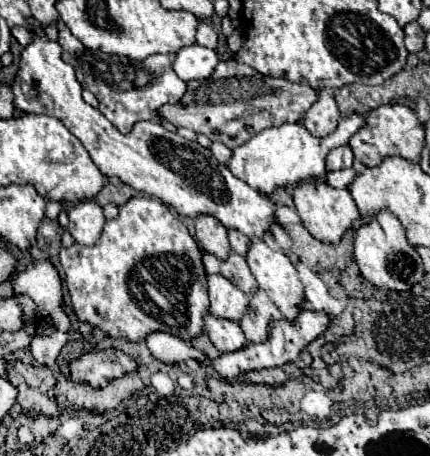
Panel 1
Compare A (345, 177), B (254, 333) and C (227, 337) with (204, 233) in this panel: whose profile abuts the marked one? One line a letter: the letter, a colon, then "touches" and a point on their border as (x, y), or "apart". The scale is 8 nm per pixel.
A: apart
B: apart
C: apart

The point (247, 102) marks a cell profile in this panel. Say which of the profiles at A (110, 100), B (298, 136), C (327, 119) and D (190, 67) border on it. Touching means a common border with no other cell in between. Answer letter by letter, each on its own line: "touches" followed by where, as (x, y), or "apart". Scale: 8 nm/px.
A: touches (171, 103)
B: touches (264, 130)
C: touches (311, 105)
D: touches (208, 76)

